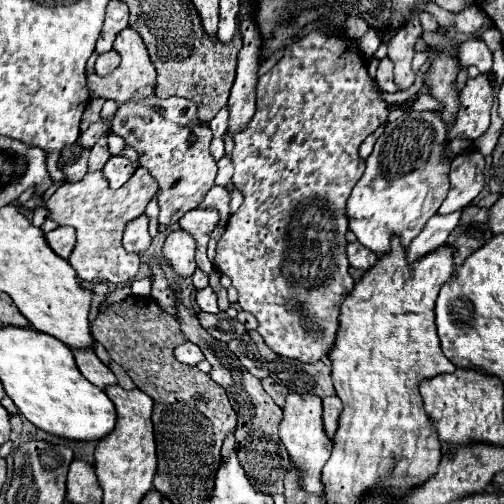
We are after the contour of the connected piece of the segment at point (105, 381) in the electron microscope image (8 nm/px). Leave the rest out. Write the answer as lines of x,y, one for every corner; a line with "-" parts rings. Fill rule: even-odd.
86,350
84,354
82,352
74,352
76,356
76,364
78,364
78,370
82,372
82,376
86,380
90,380
92,384
96,384
98,388
108,388
108,386
114,386
118,384
116,376
112,374
112,370
108,366
104,366
96,354
92,350

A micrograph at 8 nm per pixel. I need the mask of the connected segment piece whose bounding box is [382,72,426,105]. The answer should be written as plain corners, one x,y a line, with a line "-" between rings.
419,72
414,84
406,90
399,90
394,93
383,93
382,98
389,104
399,104
414,98
425,86
426,73

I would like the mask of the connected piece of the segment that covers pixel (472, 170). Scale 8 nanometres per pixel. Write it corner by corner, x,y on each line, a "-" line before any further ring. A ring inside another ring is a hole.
478,152
460,154
450,166
450,192
440,206
440,214
450,214
472,204
472,200
482,192
484,180
484,158

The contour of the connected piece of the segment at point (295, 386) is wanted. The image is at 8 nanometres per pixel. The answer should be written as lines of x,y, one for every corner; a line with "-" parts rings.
276,358
274,362
270,362
270,376
278,384
284,384
290,392
316,394
322,398
334,394
330,368
322,360
304,364
290,358

